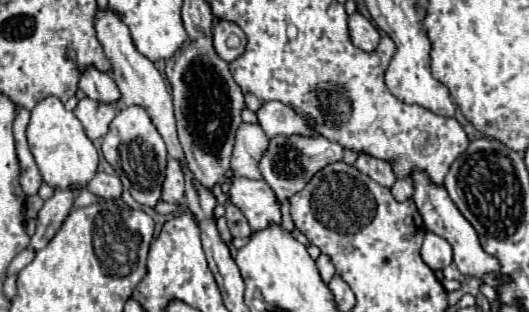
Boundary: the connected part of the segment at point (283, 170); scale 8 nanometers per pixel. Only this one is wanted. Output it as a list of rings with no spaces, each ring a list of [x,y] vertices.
[[[276,136],[276,138],[270,138],[268,152],[260,160],[260,172],[262,172],[262,178],[276,192],[278,202],[284,202],[286,198],[300,192],[308,184],[308,180],[318,170],[322,170],[326,164],[342,160],[342,152],[344,152],[344,148],[340,144],[330,142],[322,136],[318,136],[318,138],[312,138],[312,136],[290,136],[290,138]]]

